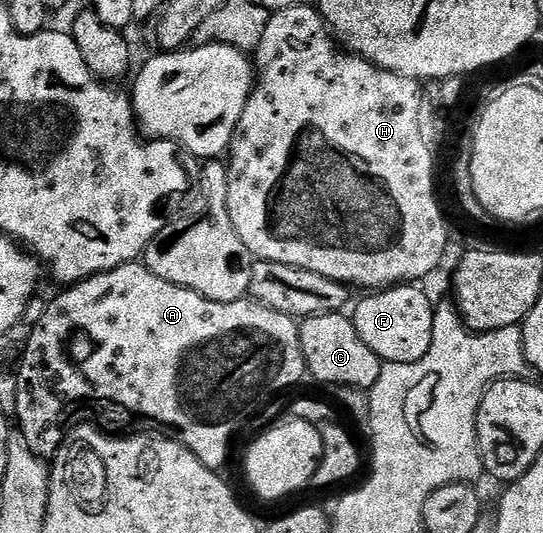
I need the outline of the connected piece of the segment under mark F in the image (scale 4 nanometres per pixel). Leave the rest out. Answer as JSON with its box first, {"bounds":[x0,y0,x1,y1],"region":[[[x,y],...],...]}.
{"bounds":[351,286,434,364],"region":[[[394,286],[374,291],[366,300],[357,304],[351,319],[357,333],[368,348],[375,350],[382,361],[390,364],[419,362],[427,350],[431,350],[433,337],[434,301],[429,301],[421,286]]]}

